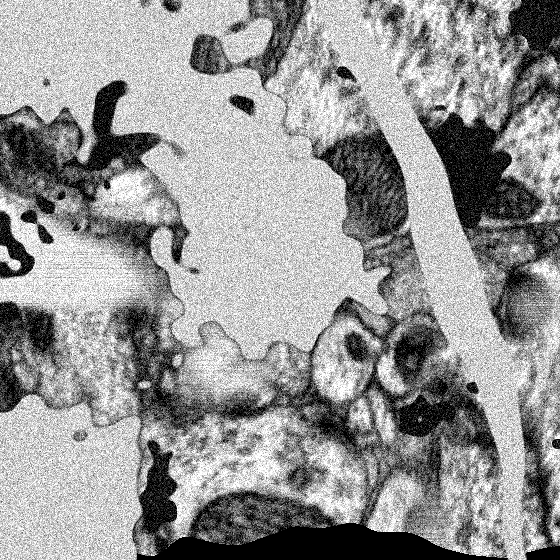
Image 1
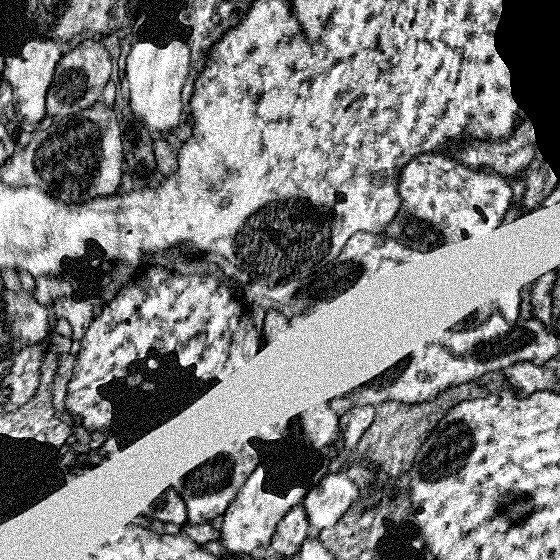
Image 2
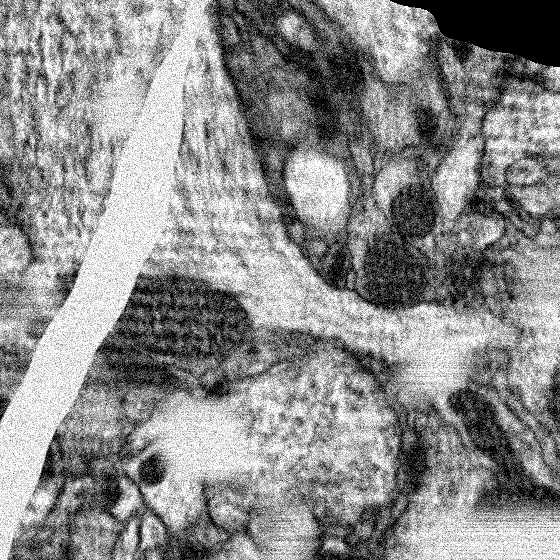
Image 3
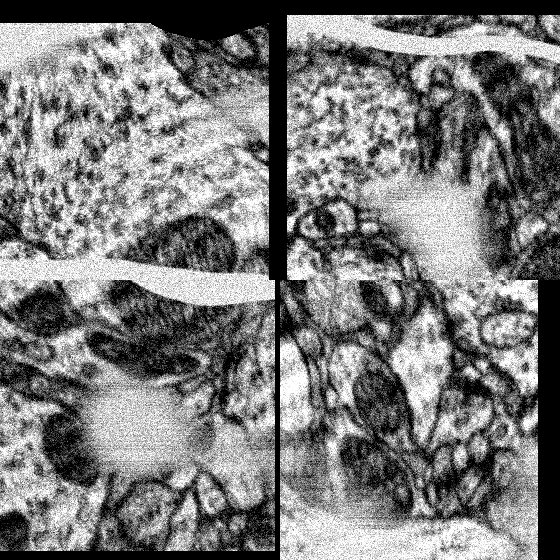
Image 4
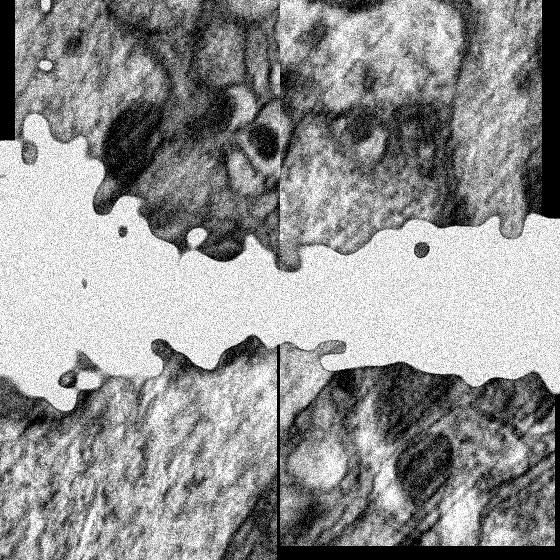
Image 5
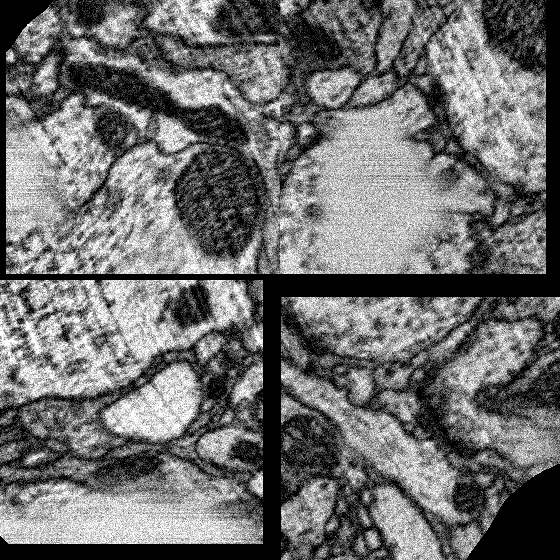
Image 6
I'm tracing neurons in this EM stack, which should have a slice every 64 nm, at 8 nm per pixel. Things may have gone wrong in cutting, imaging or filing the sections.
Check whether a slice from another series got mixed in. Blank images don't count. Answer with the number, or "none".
none

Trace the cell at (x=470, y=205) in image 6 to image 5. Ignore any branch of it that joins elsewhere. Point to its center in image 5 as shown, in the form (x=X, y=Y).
(x=363, y=135)

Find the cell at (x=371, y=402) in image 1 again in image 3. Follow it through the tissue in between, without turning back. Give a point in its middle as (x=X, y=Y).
(x=122, y=559)

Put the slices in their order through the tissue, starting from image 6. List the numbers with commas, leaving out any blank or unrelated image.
6, 2, 4, 3, 5, 1

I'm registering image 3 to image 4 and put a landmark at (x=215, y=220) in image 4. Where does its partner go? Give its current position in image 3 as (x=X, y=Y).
(x=241, y=304)

